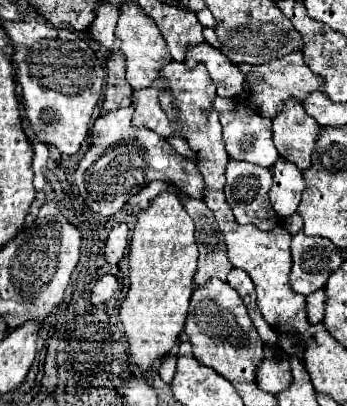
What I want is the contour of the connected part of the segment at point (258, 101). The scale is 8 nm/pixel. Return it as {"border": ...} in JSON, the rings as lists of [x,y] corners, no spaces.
{"border":[[[294,51],[290,55],[284,55],[282,59],[274,59],[264,65],[238,65],[238,69],[244,73],[244,89],[240,91],[236,101],[240,101],[242,105],[250,107],[252,111],[256,111],[258,115],[262,115],[266,119],[274,119],[274,115],[278,115],[278,111],[282,111],[282,107],[284,107],[282,103],[286,99],[292,97],[302,103],[302,99],[306,99],[308,93],[322,87],[322,79],[318,79],[318,75],[314,75],[304,65],[300,51]]]}

